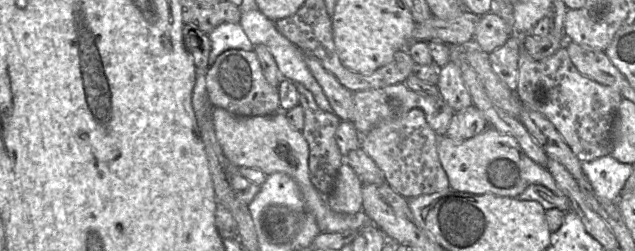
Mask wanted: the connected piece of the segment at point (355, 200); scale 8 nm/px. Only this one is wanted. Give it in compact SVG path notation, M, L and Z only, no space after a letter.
M343 162L336 176L335 188L327 196L331 209L347 214L359 212L362 209L362 186L362 181L352 167Z

